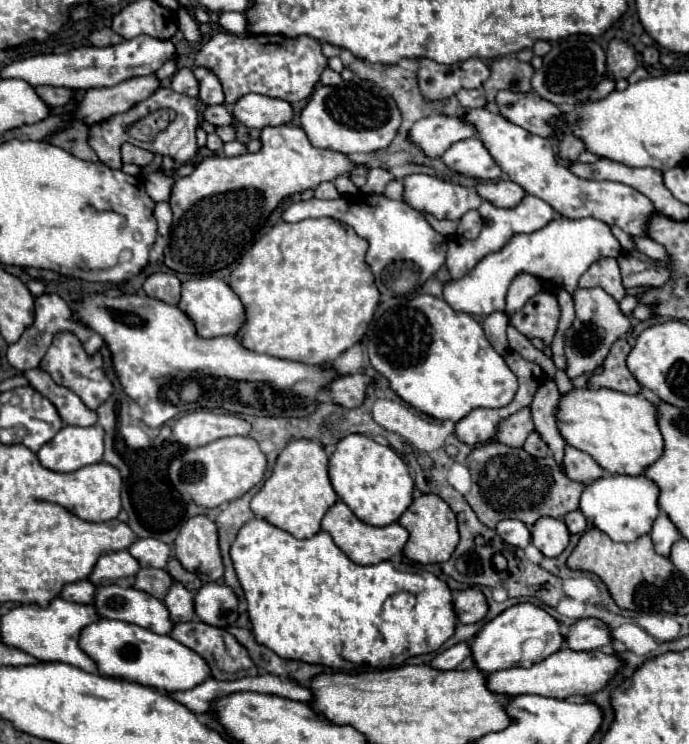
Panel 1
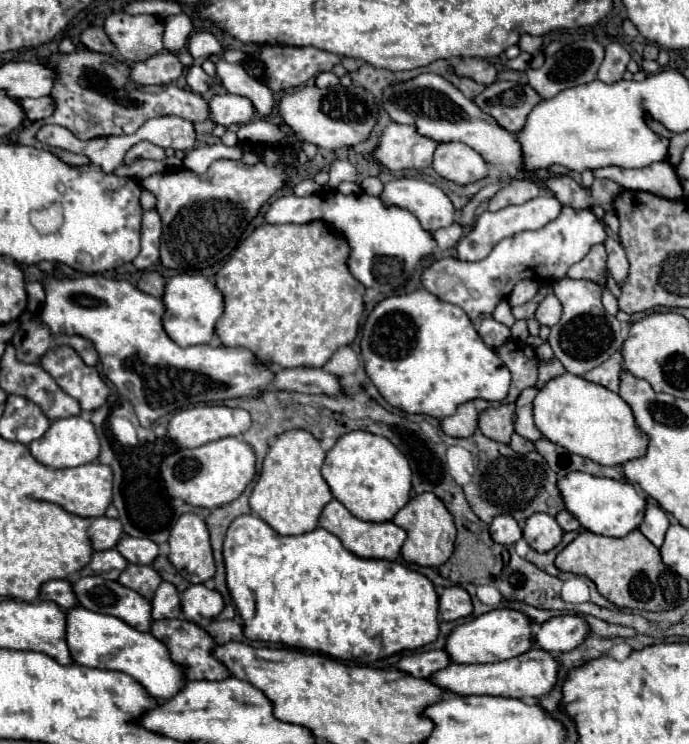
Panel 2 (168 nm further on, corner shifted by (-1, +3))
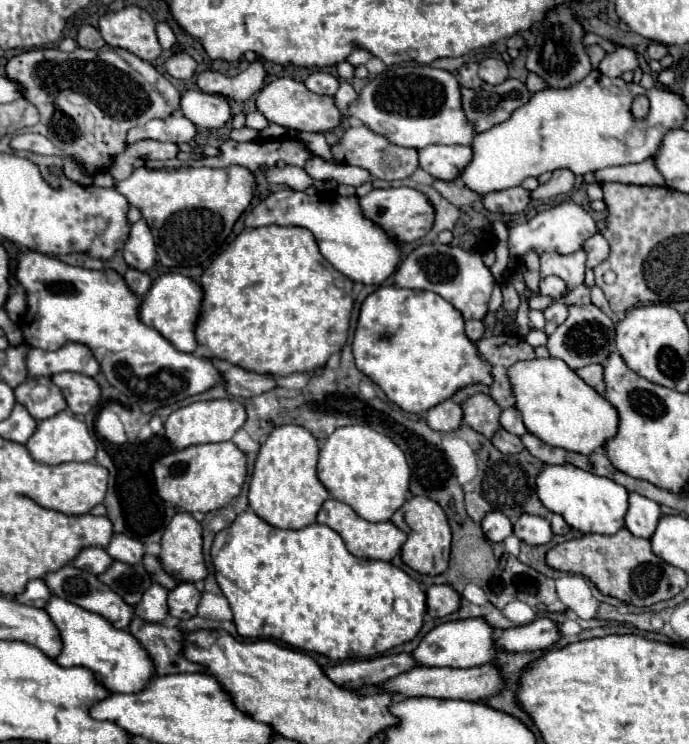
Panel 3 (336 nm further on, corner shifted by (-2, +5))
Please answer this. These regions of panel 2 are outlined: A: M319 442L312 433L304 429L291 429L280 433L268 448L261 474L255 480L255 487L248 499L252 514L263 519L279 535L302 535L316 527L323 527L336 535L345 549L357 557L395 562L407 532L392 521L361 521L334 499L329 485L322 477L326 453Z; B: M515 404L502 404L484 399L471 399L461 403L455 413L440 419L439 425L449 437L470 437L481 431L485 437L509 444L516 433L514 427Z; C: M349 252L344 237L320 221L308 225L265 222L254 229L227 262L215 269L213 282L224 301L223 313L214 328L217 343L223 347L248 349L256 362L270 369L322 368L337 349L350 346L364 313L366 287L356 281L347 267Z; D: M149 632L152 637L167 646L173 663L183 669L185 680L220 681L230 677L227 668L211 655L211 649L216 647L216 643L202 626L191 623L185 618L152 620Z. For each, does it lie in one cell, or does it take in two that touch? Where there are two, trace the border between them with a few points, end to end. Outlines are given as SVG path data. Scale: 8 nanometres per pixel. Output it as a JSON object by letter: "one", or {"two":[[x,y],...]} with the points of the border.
{"A":{"two":[[333,499],[322,509],[318,516],[318,526]]},"B":{"two":[[497,404],[485,408],[478,415],[476,419],[478,429]]},"C":"one","D":"one"}

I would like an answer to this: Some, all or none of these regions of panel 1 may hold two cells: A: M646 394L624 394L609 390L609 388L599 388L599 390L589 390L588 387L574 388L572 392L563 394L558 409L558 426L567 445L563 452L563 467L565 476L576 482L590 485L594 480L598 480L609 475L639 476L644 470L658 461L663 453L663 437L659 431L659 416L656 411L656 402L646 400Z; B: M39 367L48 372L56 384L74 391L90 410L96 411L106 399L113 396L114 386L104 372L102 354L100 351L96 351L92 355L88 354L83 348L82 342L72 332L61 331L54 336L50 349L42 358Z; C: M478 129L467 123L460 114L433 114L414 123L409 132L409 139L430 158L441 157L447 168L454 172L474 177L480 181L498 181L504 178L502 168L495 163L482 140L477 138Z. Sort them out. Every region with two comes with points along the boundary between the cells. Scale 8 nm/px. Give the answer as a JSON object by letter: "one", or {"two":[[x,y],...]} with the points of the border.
{"A":{"two":[[567,445],[572,445],[585,451],[605,472]]},"B":"one","C":{"two":[[476,137],[467,137],[455,141],[440,156]]}}

